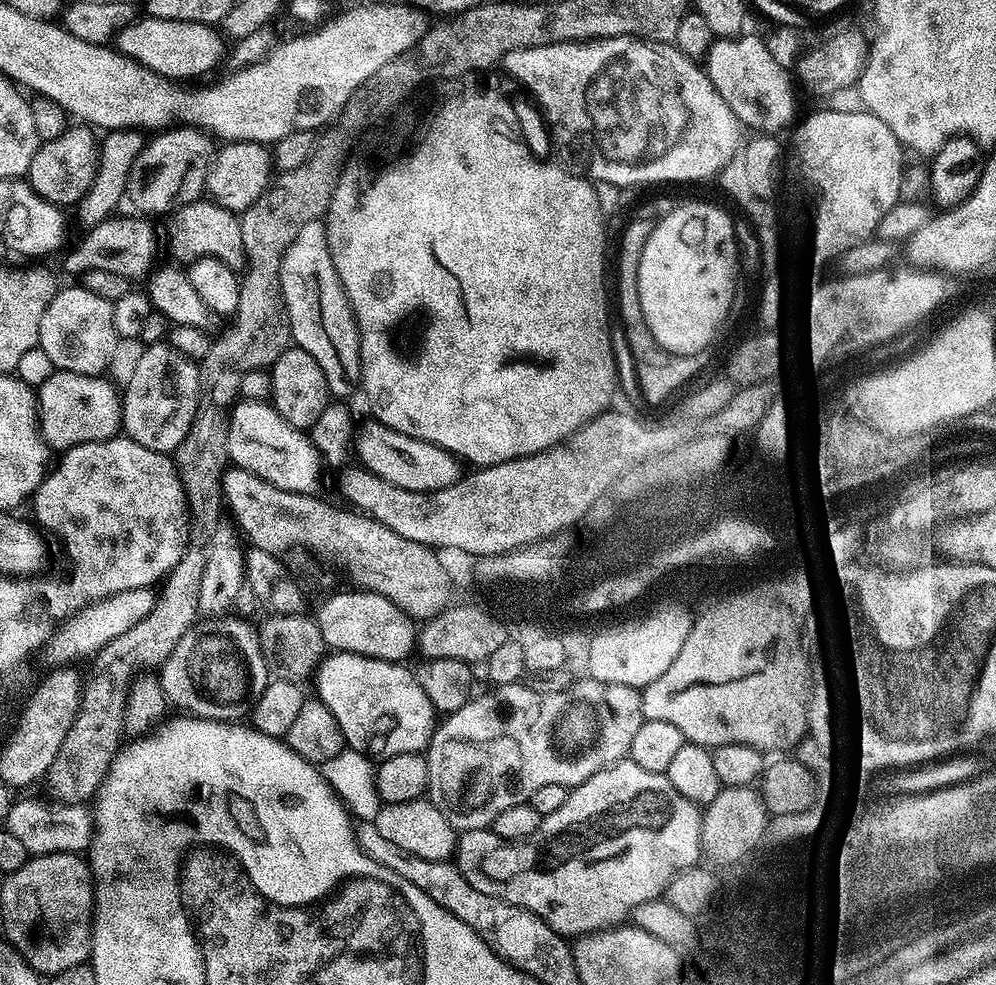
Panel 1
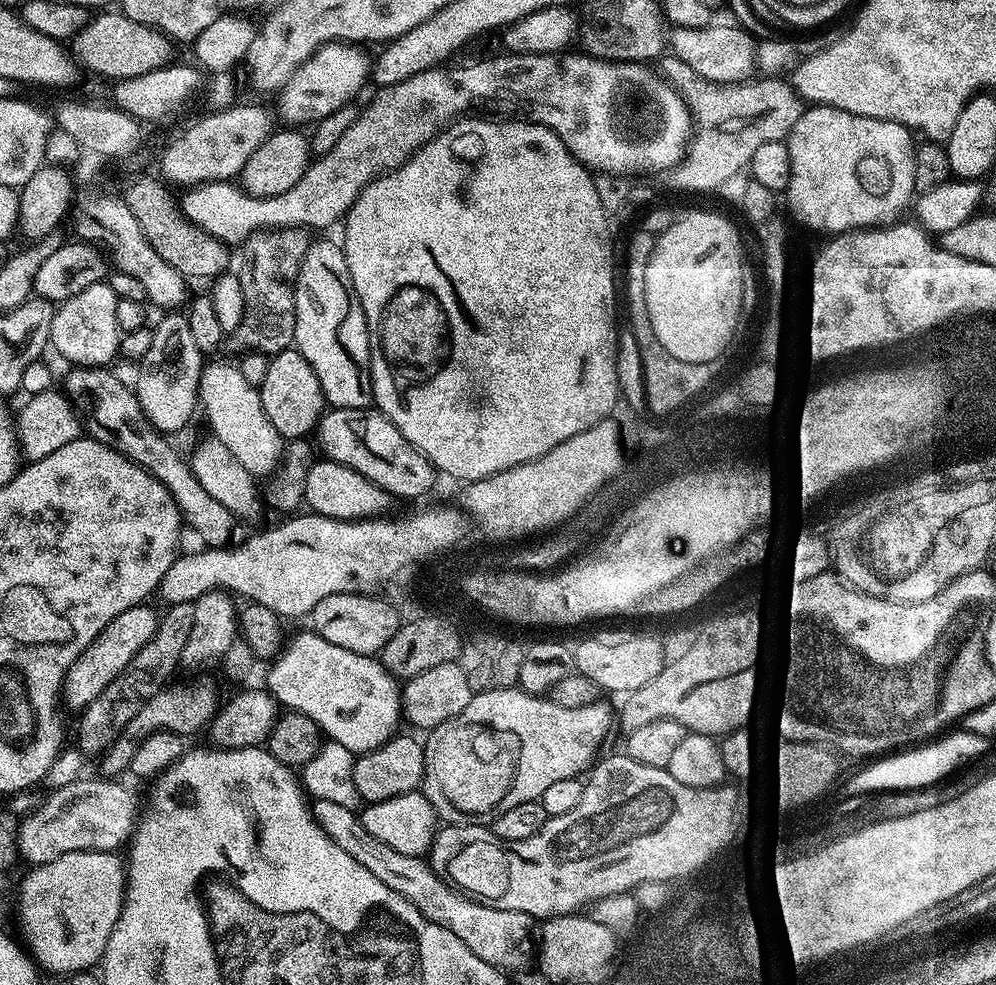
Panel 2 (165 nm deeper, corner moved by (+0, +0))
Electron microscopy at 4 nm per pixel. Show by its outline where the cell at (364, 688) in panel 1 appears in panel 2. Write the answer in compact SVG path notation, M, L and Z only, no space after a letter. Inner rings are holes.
M311 630L298 633L289 642L288 649L286 648L287 644L275 657L277 660L273 662L272 669L268 672L268 684L266 683L267 691L276 697L277 705L300 712L306 718L310 718L320 727L325 737L339 741L353 754L369 752L394 735L397 731L396 723L401 723L402 720L401 689L397 681L385 672L383 665L377 659L350 650L342 650L342 646L334 646L326 642L326 638L322 638Z

